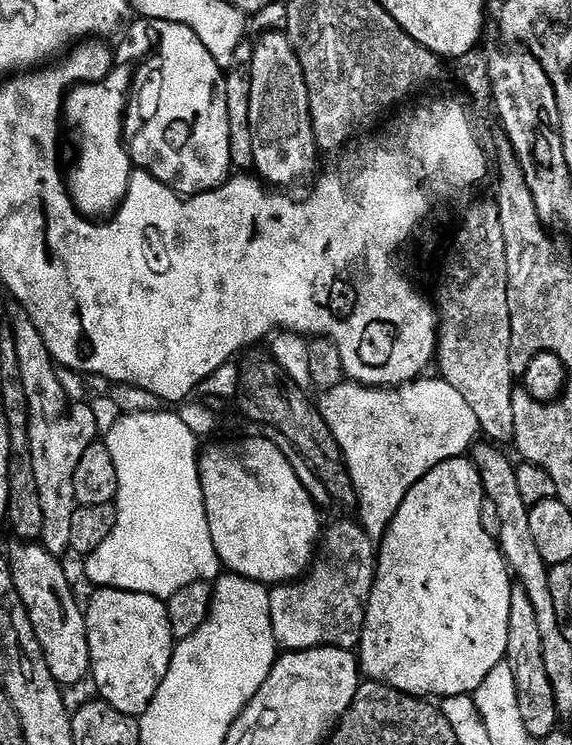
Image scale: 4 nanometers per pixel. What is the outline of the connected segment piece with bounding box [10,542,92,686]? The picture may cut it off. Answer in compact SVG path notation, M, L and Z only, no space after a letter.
M16 542L10 551L14 586L30 614L34 634L42 646L46 666L61 686L80 684L89 679L92 670L88 618L82 604L72 593L72 584L57 557L51 556L39 542Z

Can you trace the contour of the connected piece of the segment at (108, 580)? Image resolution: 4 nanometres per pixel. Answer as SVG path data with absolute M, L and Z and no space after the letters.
M175 411L130 413L121 415L116 426L104 438L104 443L118 466L119 494L114 501L117 524L102 546L85 559L89 580L99 589L122 589L163 600L190 584L218 580L224 567L214 548L205 496L202 494L200 440L190 426Z

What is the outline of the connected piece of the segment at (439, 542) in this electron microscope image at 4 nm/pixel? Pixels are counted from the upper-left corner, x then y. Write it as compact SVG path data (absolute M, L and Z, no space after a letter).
M468 458L452 459L434 466L406 494L401 508L394 514L394 518L389 524L388 532L378 544L376 581L372 583L366 622L361 631L361 640L358 645L360 670L369 681L388 684L394 690L405 692L408 696L421 698L466 696L475 693L487 675L506 660L508 655L507 639L510 637L510 602L514 591L511 584L512 580L514 584L514 576L508 567L508 561L504 559L503 552L500 551L497 537L493 533L491 536L487 526L484 525L484 508L486 509L486 497L483 478L480 477L480 471L476 468L475 463Z

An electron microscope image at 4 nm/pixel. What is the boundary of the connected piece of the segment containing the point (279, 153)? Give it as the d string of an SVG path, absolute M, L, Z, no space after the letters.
M269 31L259 37L260 44L250 57L252 92L250 94L250 126L254 168L264 182L274 188L287 188L300 181L316 166L318 149L313 133L312 111L309 109L309 88L304 81L304 71L298 62L298 54L283 31Z

